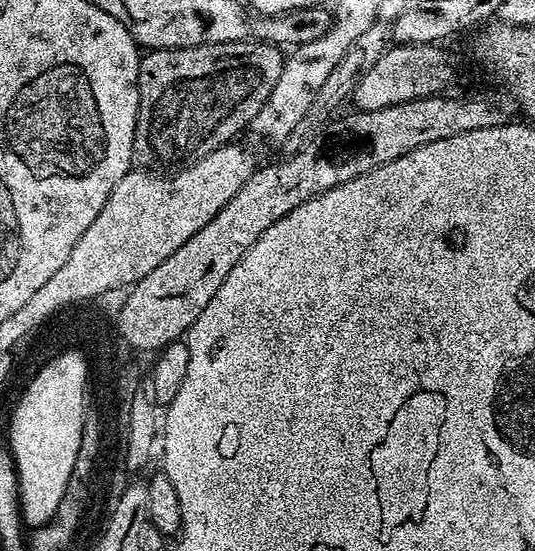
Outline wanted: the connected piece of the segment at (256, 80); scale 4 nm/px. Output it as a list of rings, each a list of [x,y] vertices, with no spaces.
[[[209,43],[199,47],[177,47],[176,49],[160,49],[159,51],[147,50],[138,60],[138,120],[136,133],[132,141],[133,166],[147,173],[173,173],[191,163],[210,155],[217,147],[225,147],[227,143],[237,140],[238,134],[249,128],[256,113],[260,111],[268,93],[272,93],[273,86],[280,78],[282,72],[283,48],[275,47],[272,43]]]

